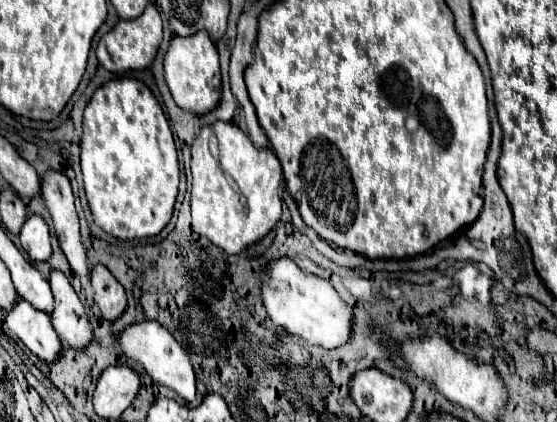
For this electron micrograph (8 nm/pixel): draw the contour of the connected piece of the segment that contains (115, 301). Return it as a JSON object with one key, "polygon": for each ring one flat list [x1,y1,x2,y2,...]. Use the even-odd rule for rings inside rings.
{"polygon":[[93,264,89,278,91,278,91,286,95,290,95,304,99,306,103,318,107,318,107,320,119,318,127,304,123,286,103,264]]}

